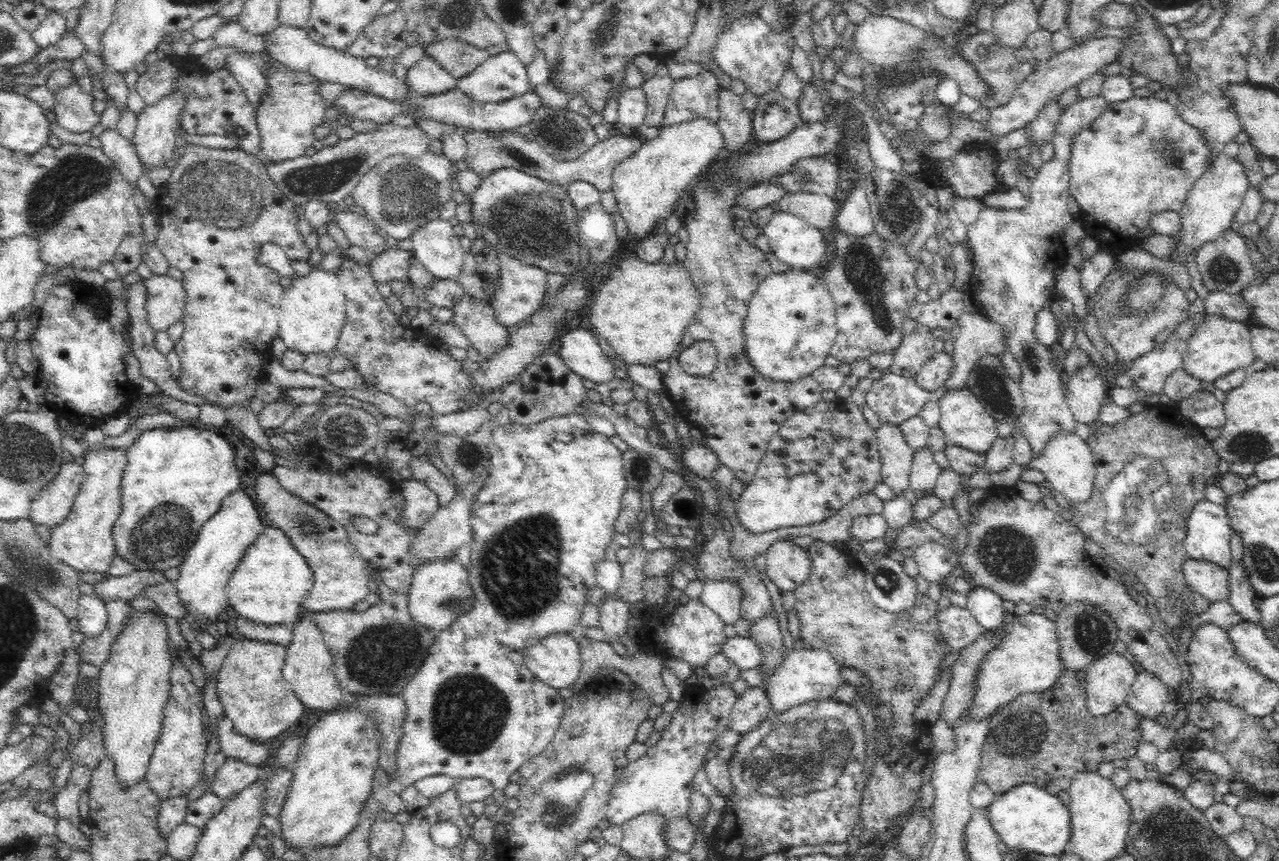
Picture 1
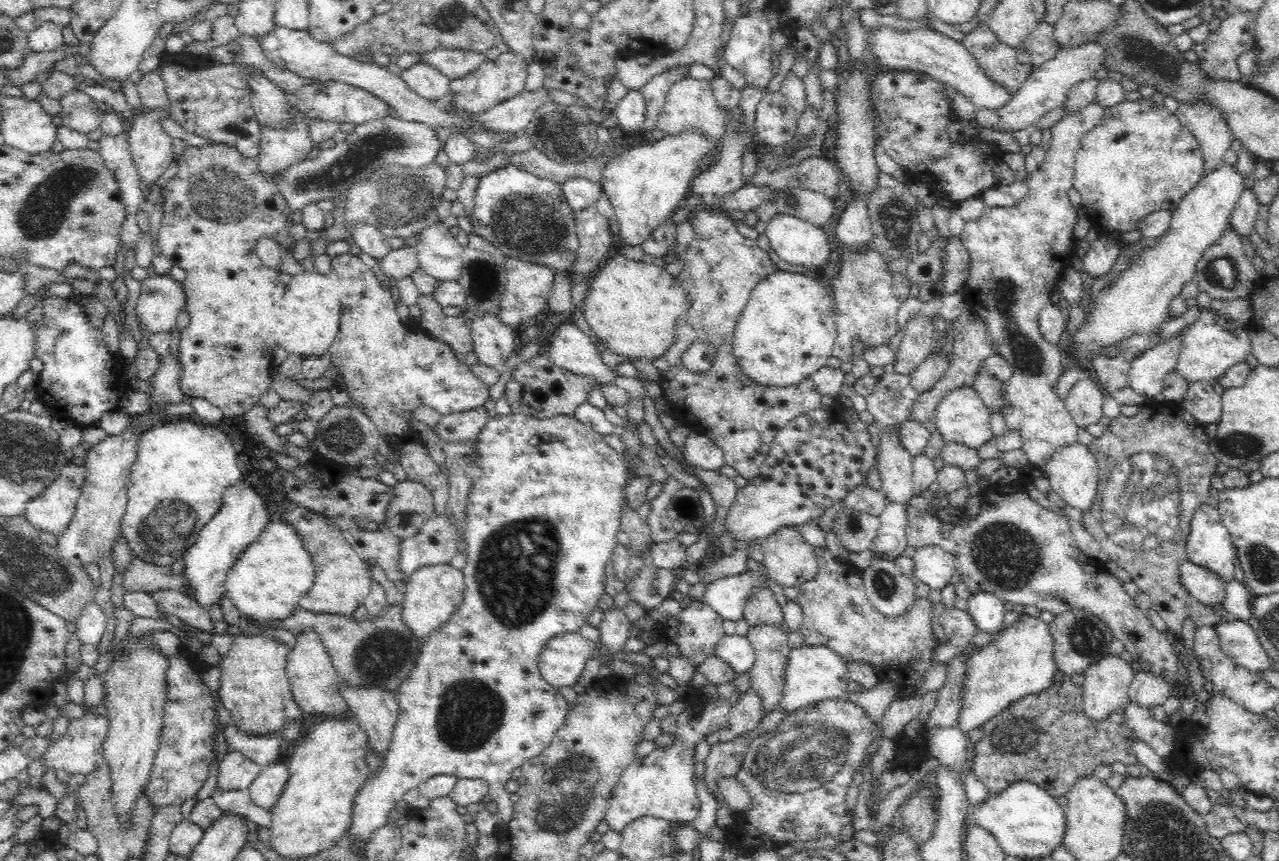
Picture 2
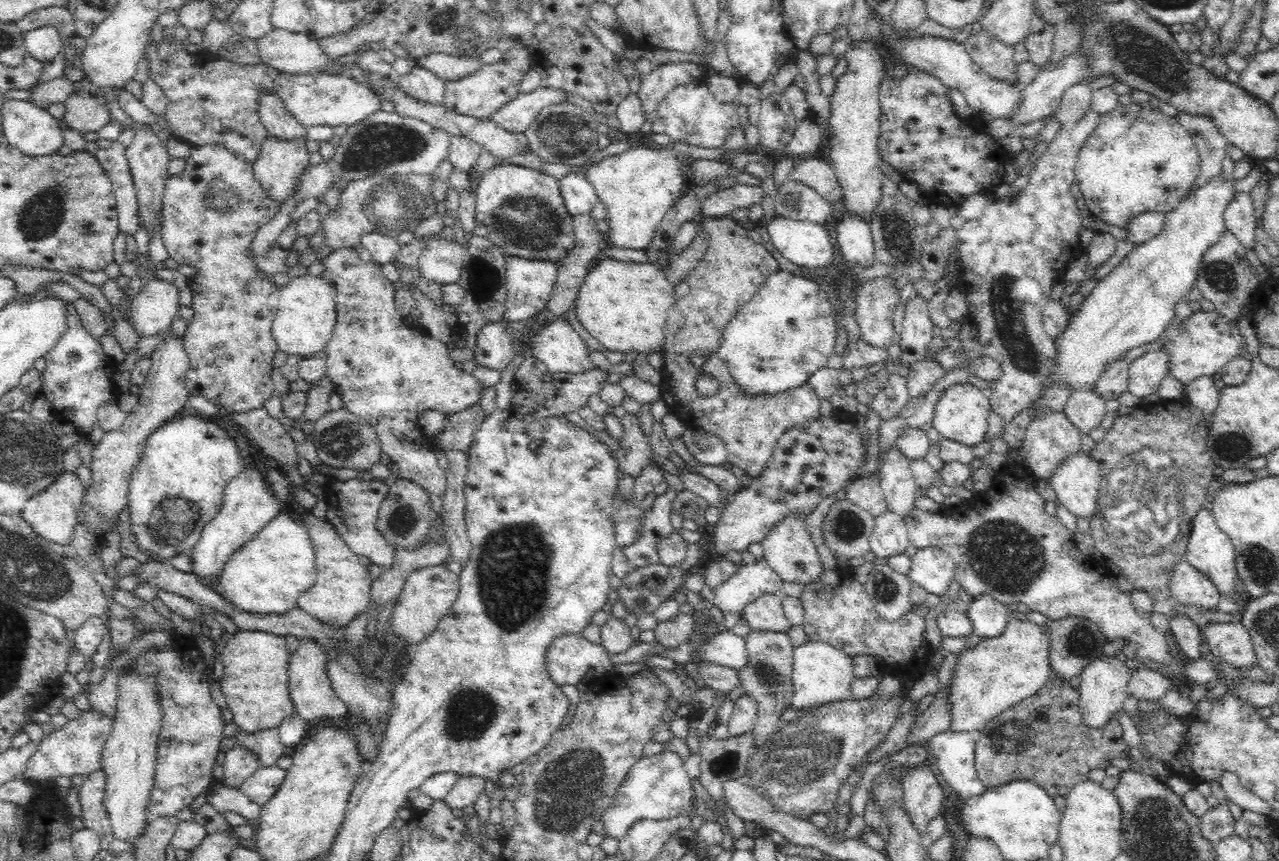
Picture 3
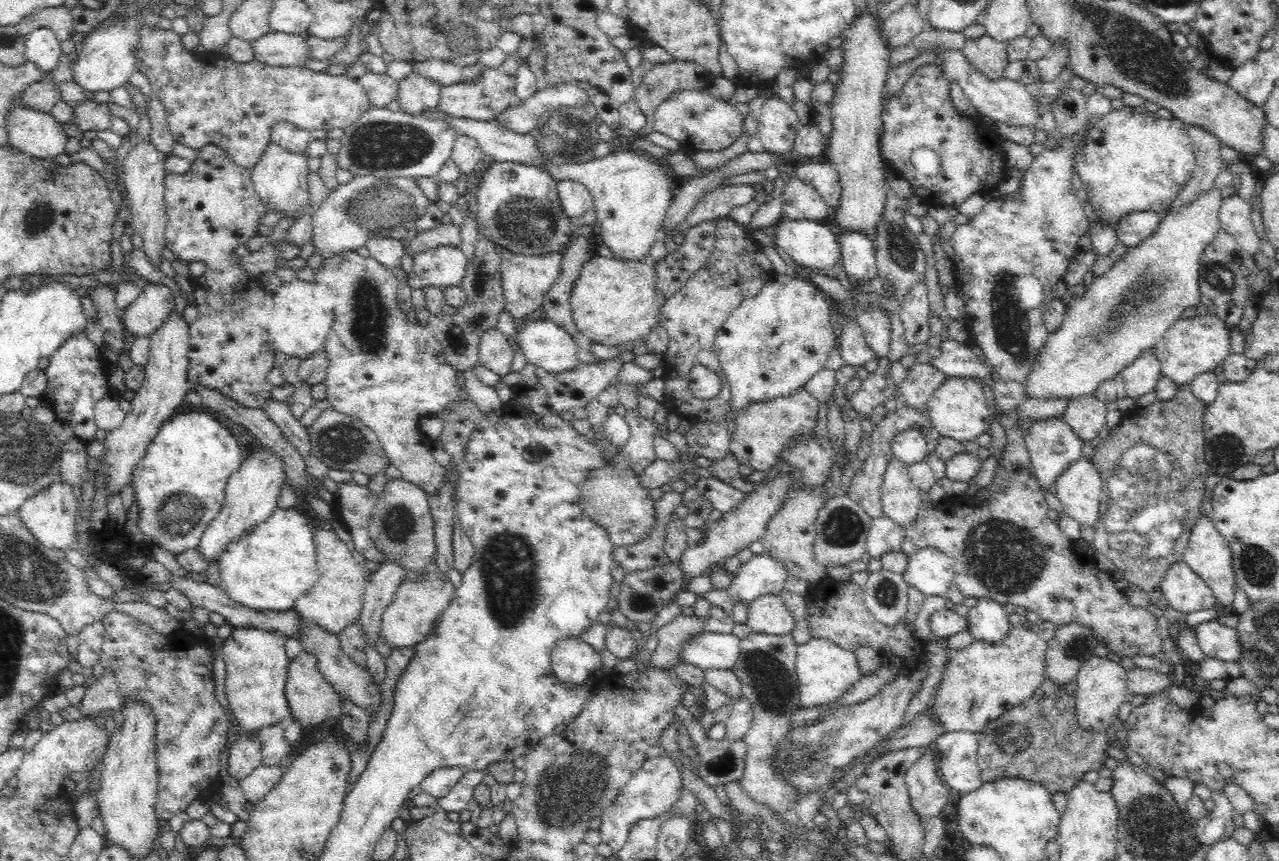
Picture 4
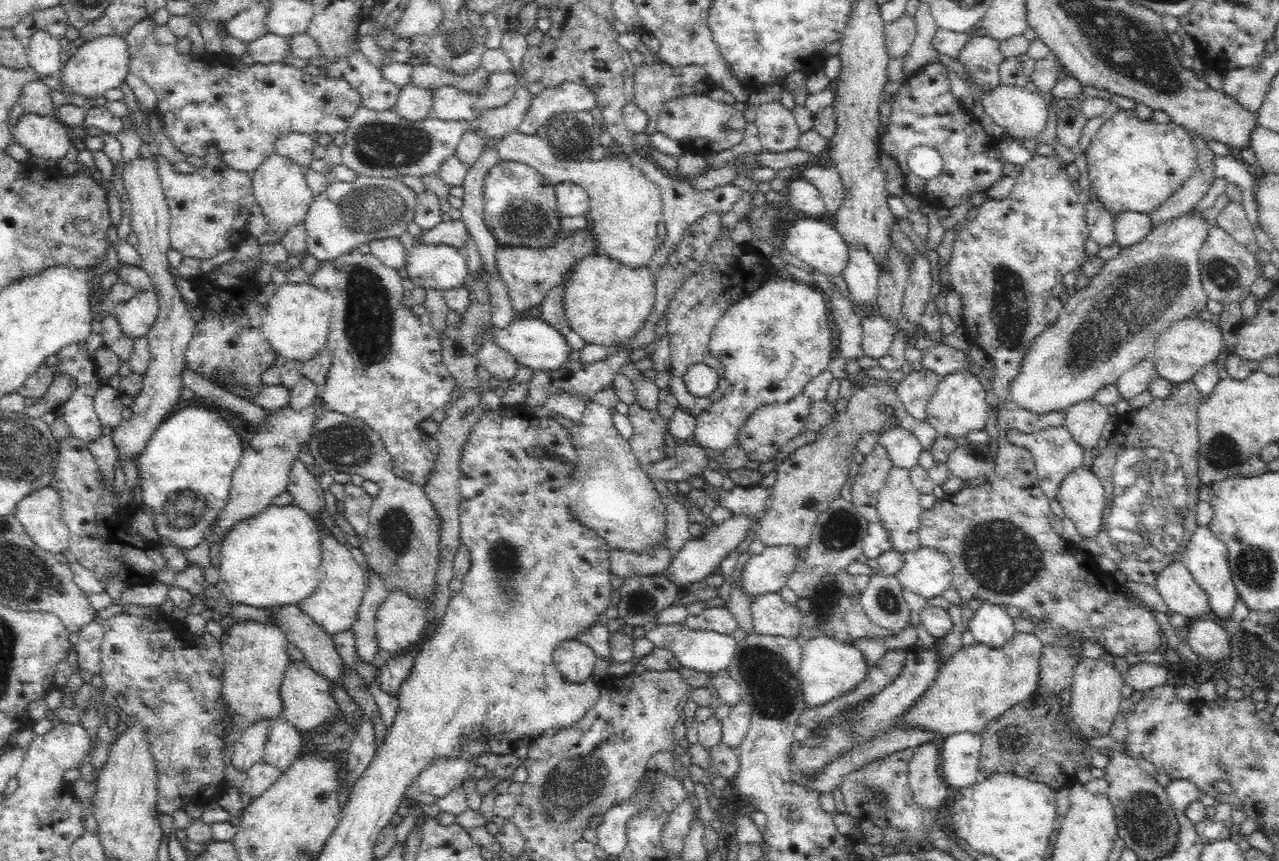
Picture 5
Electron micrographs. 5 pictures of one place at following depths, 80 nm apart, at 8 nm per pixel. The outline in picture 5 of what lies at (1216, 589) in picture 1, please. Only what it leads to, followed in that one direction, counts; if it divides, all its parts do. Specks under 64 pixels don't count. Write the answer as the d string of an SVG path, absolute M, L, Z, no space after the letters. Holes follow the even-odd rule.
M1181 560L1162 569L1155 589L1172 613L1191 620L1210 615L1208 593Z

